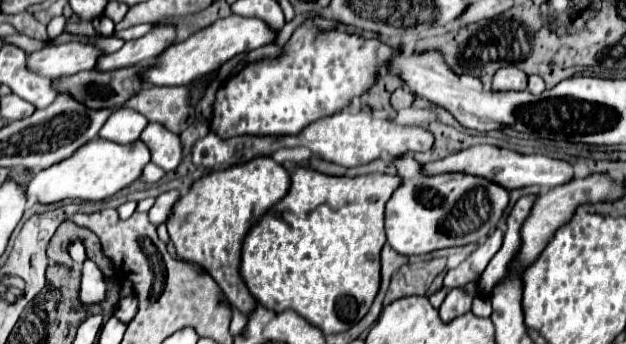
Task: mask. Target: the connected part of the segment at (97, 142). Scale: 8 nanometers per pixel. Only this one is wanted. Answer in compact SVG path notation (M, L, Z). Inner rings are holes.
M96 137L82 145L72 157L38 171L38 175L28 183L28 197L36 197L40 203L56 203L62 199L80 201L102 201L118 193L120 189L134 183L144 167L150 163L150 149L144 141L134 141L128 145L118 145L114 141Z

